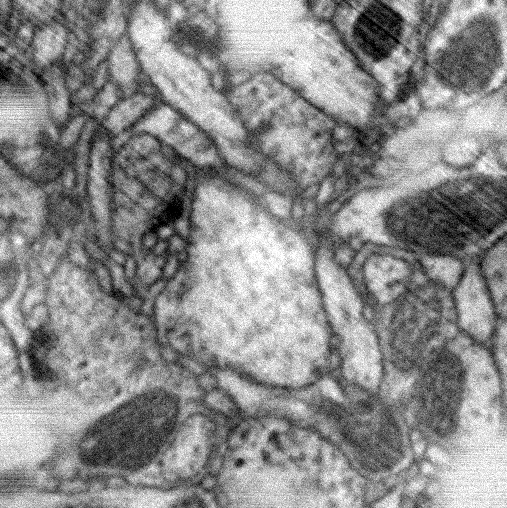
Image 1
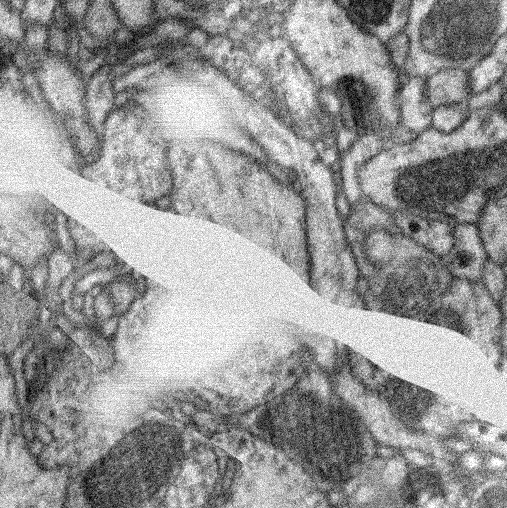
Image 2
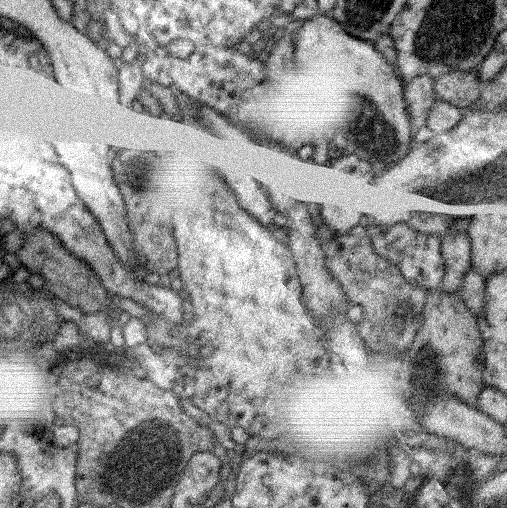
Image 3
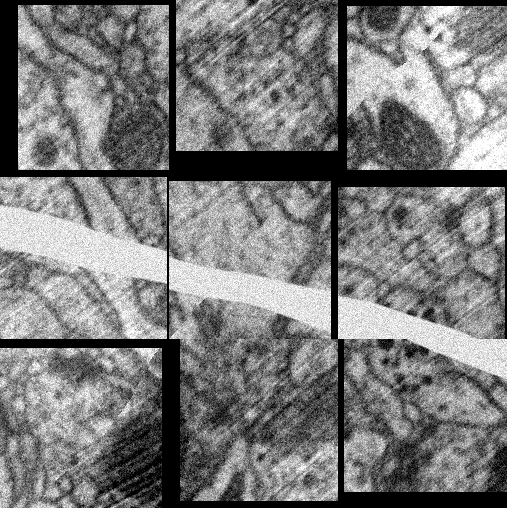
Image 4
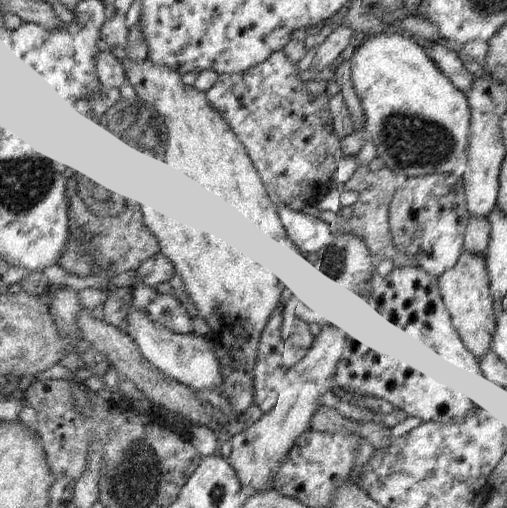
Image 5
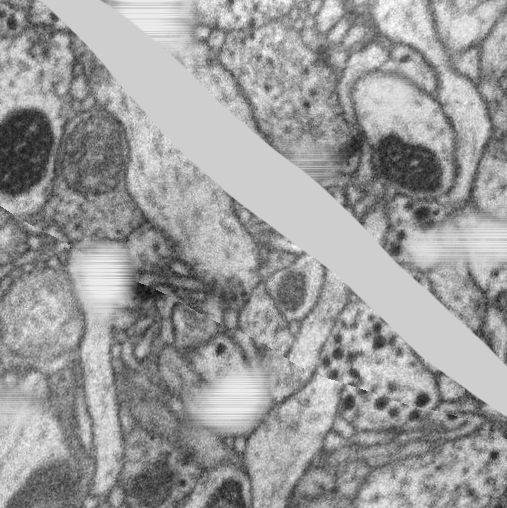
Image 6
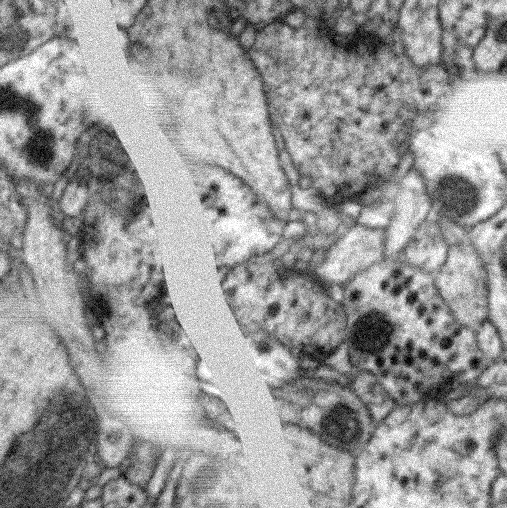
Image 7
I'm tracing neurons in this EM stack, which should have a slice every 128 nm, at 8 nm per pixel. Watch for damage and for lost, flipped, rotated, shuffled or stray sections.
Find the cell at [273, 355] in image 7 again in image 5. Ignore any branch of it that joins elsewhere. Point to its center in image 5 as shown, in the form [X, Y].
[187, 357]

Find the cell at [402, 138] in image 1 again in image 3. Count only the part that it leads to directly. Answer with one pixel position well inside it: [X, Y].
[461, 88]

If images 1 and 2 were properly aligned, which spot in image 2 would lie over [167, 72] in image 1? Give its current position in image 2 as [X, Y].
[162, 41]

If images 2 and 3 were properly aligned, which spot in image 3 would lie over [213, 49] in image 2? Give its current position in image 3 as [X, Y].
[207, 58]

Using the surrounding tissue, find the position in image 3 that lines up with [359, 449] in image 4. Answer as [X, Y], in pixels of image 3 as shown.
[357, 485]

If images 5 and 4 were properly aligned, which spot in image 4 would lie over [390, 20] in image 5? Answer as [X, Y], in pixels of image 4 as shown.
[380, 44]

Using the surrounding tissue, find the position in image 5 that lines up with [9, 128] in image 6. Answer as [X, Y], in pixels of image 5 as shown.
[19, 157]

